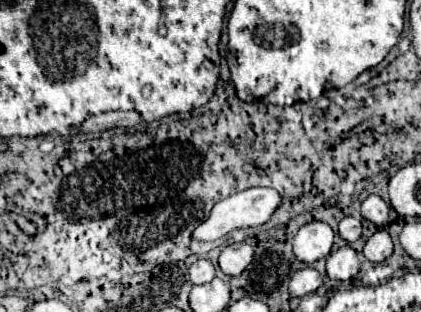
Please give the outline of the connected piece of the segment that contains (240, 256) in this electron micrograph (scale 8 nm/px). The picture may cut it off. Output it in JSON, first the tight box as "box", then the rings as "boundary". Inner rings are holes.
{"box":[219,243,253,275],"boundary":[[[247,243],[227,245],[219,255],[219,267],[225,275],[241,275],[245,267],[253,261],[253,247]]]}

